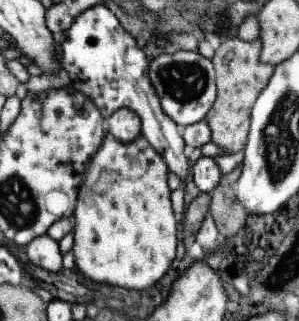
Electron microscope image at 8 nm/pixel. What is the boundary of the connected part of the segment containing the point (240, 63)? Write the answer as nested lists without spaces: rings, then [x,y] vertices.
[[[240,38],[224,40],[211,59],[215,68],[217,98],[204,120],[210,126],[211,141],[226,149],[226,154],[236,153],[246,145],[251,124],[251,109],[262,89],[274,74],[274,65],[260,61],[261,39],[244,41]]]

